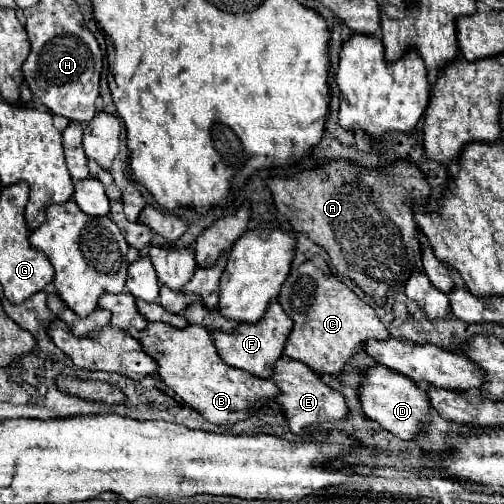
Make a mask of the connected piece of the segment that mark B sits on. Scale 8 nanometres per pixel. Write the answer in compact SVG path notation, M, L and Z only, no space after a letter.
M155 322L155 324L147 324L145 330L137 332L133 328L127 330L133 338L137 338L137 342L143 346L143 350L157 362L157 372L163 380L163 384L167 388L171 388L183 402L187 402L191 408L195 408L197 412L201 412L209 422L221 424L221 422L239 422L245 420L253 414L253 408L257 404L261 404L263 400L273 400L277 394L277 386L273 386L271 380L267 378L253 378L253 374L239 370L239 368L231 368L229 364L225 364L217 350L215 344L211 340L211 334L203 328L203 326L187 326L187 328L173 328L169 324L163 322Z

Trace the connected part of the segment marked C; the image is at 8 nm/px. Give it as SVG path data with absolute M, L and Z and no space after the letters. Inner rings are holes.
M313 256L311 260L299 264L297 270L291 270L277 300L287 316L291 316L295 322L283 352L289 358L307 364L311 370L323 370L325 374L343 372L347 358L363 348L367 338L389 338L389 332L375 310L351 288L347 288L335 274L331 274L327 262L321 256Z

